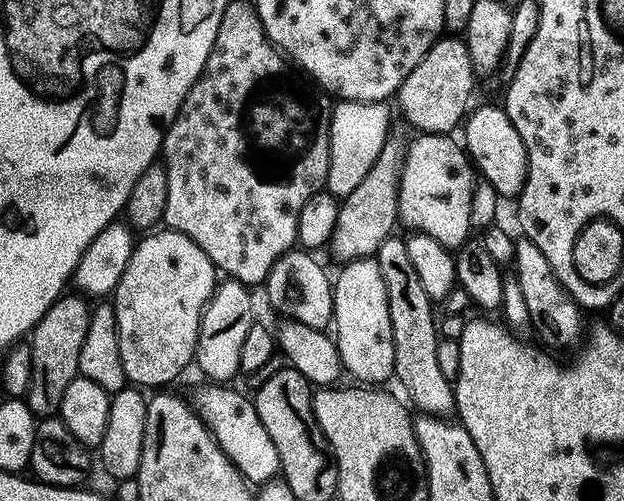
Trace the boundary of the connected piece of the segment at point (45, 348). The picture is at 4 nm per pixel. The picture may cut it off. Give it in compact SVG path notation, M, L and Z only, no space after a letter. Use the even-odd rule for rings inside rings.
M63 295L54 301L52 307L44 311L44 315L34 325L28 337L32 375L24 400L38 419L53 417L61 410L68 383L72 383L72 379L79 376L80 351L88 335L92 309L91 306L86 306L88 301L85 296L73 296Z

